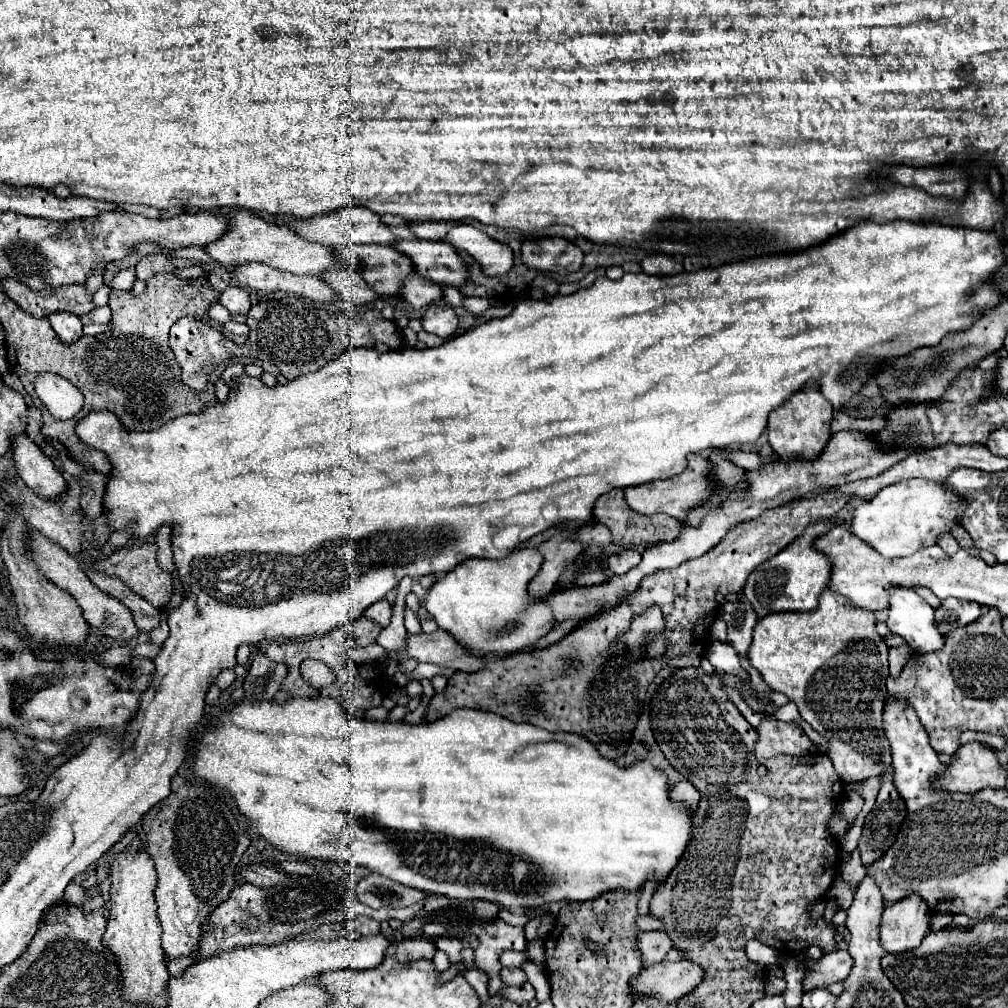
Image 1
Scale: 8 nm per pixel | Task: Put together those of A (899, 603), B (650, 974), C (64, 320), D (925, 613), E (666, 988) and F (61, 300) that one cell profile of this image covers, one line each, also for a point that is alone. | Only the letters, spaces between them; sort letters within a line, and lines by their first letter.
A D
B E
C
F

